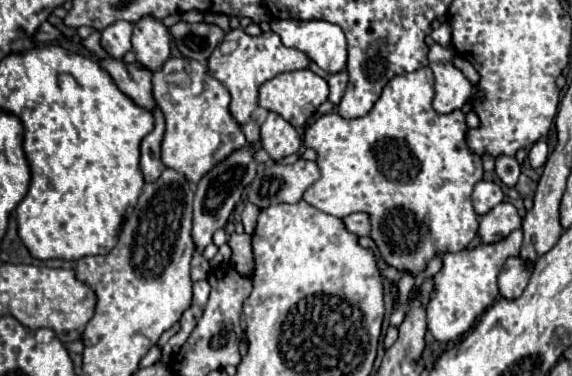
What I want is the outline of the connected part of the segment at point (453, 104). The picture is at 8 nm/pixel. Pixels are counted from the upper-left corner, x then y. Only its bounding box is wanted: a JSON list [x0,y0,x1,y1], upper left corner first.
[428,44,472,114]

